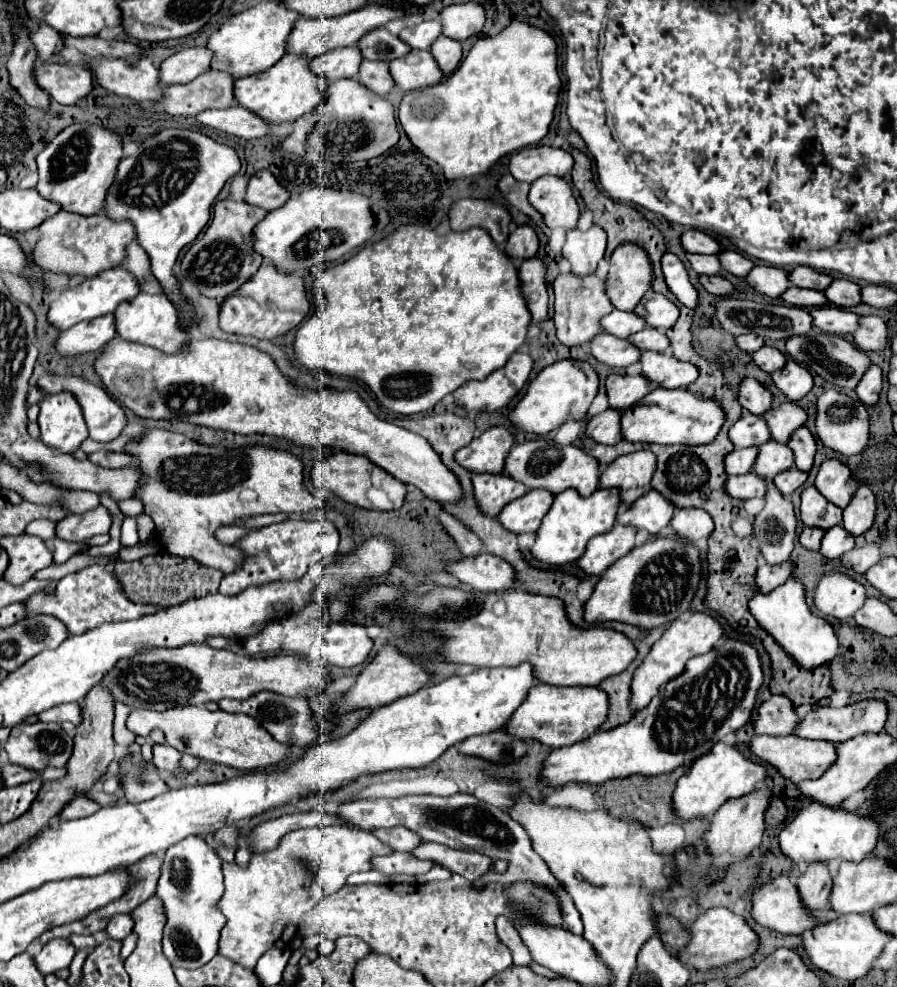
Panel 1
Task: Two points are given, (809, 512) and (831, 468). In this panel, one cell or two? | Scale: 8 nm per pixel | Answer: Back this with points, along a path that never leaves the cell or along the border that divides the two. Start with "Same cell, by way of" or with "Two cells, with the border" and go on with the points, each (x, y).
Two cells, with the border (814, 486), (822, 495), (825, 495), (828, 501), (843, 508)

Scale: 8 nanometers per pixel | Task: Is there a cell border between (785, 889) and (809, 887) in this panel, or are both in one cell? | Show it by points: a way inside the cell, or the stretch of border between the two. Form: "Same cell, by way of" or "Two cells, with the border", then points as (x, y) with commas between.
Two cells, with the border (794, 879), (795, 884), (798, 886), (800, 897), (803, 897), (804, 903), (808, 906), (810, 912), (816, 913), (822, 921), (827, 923)

